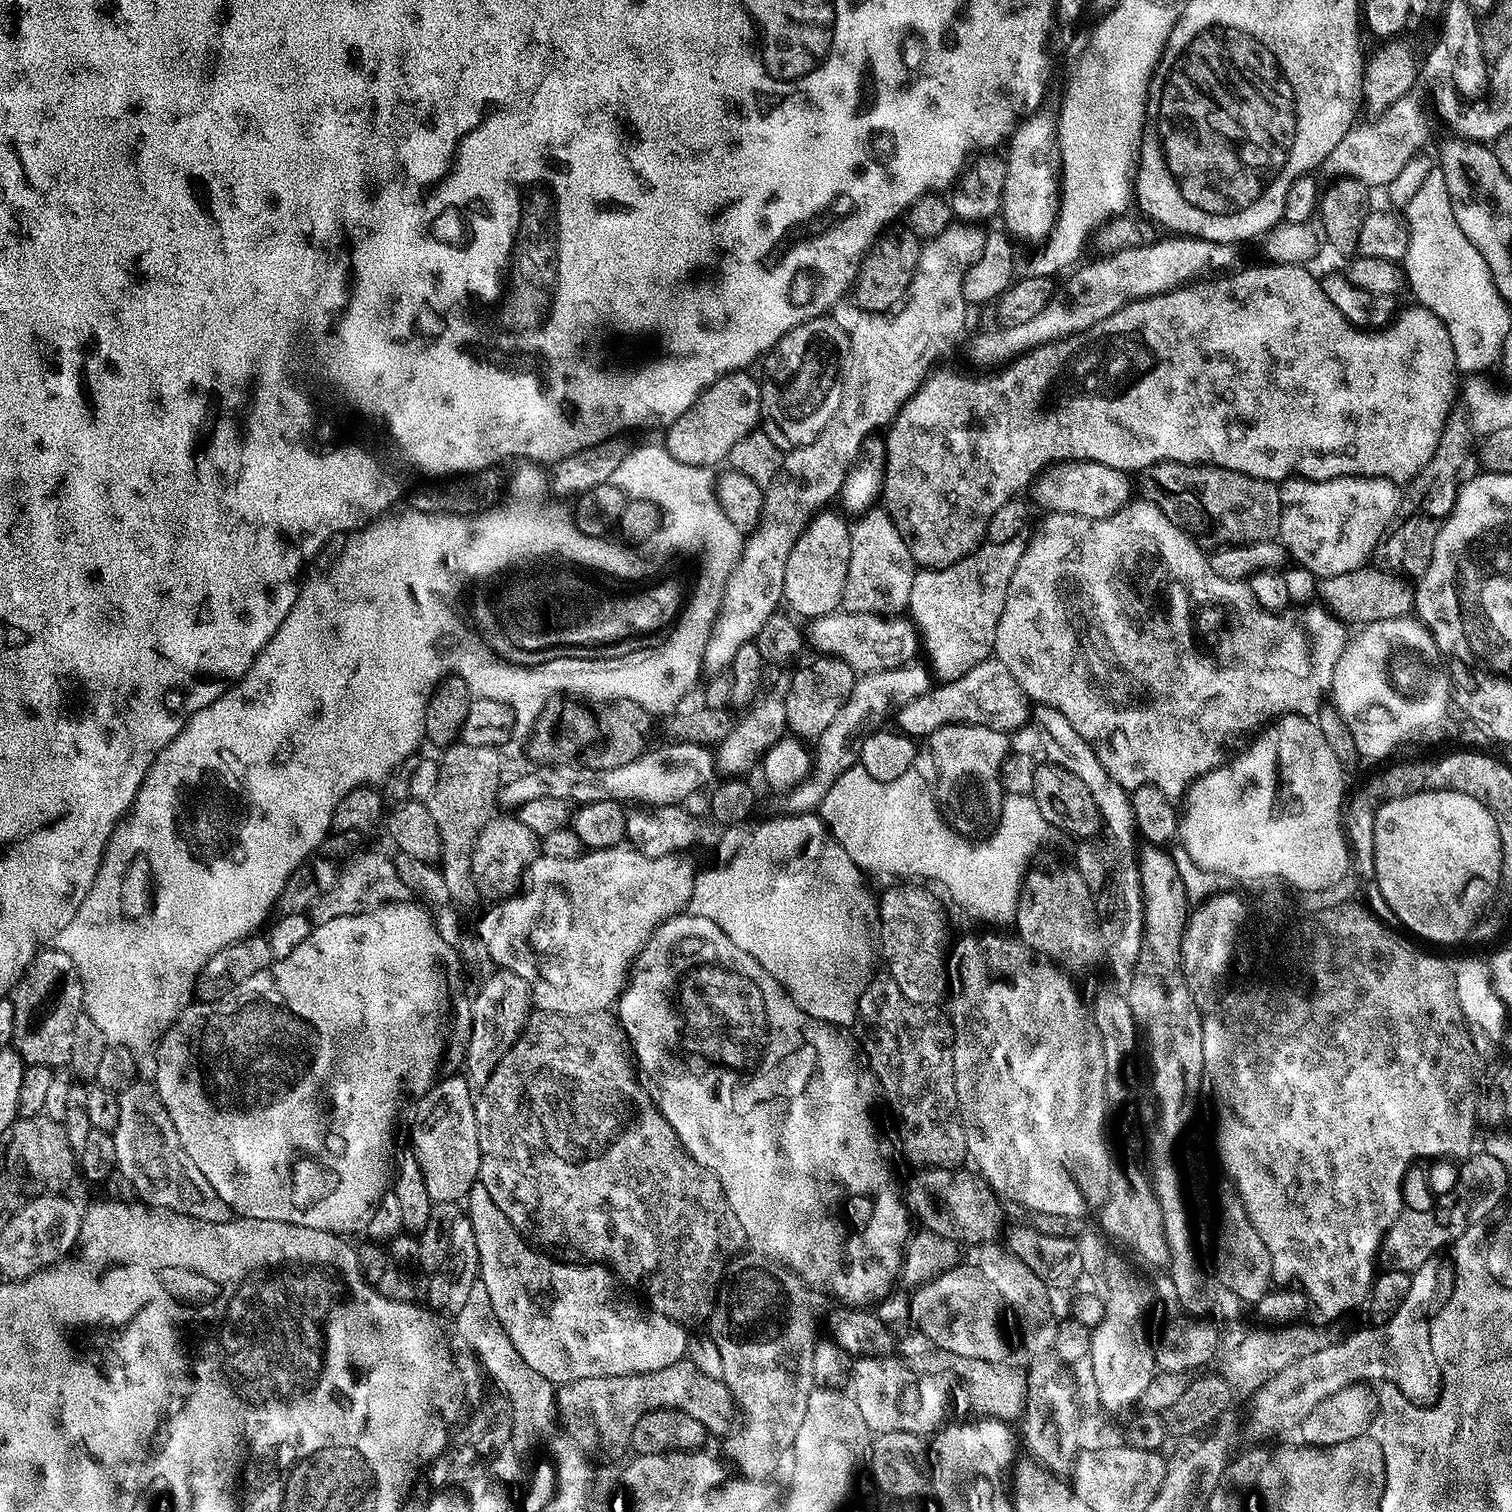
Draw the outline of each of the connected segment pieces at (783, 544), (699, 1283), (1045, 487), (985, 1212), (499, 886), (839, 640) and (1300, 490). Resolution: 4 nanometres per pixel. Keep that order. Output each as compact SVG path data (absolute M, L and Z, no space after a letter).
M952 222L948 227L933 236L932 239L925 239L923 241L920 257L918 258L918 266L914 270L914 278L910 282L908 287L908 293L905 294L902 303L895 310L889 310L886 312L865 312L857 315L857 320L853 322L852 328L850 324L850 331L848 332L848 351L844 357L842 365L842 375L840 381L842 382L842 398L838 402L838 410L830 418L830 422L826 422L826 426L818 434L818 438L814 438L812 444L808 444L804 448L791 449L785 455L784 465L780 468L780 474L772 481L771 484L767 485L764 493L764 505L762 506L762 512L760 514L760 520L757 521L755 528L751 532L747 533L746 539L743 541L740 549L740 556L736 559L736 564L732 568L732 573L729 575L726 586L724 587L724 593L722 594L722 602L720 603L720 609L716 615L716 620L712 623L712 629L710 630L710 636L706 642L706 648L704 650L702 668L705 673L708 674L720 674L725 670L731 669L732 659L734 654L738 654L738 646L746 646L747 644L753 643L758 634L758 630L762 630L762 626L766 626L766 618L777 615L778 609L776 608L779 604L782 604L784 600L784 579L786 578L786 558L790 558L790 550L794 550L794 542L798 542L798 538L804 533L804 528L809 522L812 521L813 515L828 504L831 500L835 501L840 494L840 487L844 484L844 478L848 471L851 470L853 464L856 463L863 447L864 441L869 439L873 435L872 432L875 428L891 425L892 421L896 419L896 413L900 411L903 404L910 399L916 392L916 389L924 383L929 372L933 369L932 363L935 362L939 356L944 356L956 343L960 340L960 335L964 332L964 323L968 320L968 311L970 311L970 305L965 300L962 294L962 282L964 281L964 275L966 270L974 263L978 262L978 258L982 254L982 246L986 246L986 232L983 227L977 226L972 222Z
M533 1011L524 1023L520 1037L512 1043L510 1050L506 1050L502 1062L494 1066L494 1074L490 1074L486 1086L479 1089L474 1103L480 1147L478 1183L486 1186L490 1198L494 1198L494 1206L502 1210L514 1230L533 1248L547 1254L554 1261L568 1265L599 1266L607 1269L625 1289L637 1288L644 1295L643 1303L651 1311L665 1316L668 1320L685 1322L684 1320L692 1320L695 1316L703 1317L711 1309L725 1268L746 1248L742 1222L734 1218L734 1210L730 1210L730 1202L726 1202L726 1194L716 1175L706 1166L699 1164L684 1148L678 1134L674 1134L674 1126L666 1122L666 1118L657 1108L651 1091L638 1079L628 1034L611 1011L591 1012L581 1016Z
M1062 460L1048 465L1030 485L1031 503L1044 508L1045 513L1061 512L1084 516L1087 520L1097 520L1113 516L1128 503L1134 492L1134 484L1129 473L1119 472L1110 466L1102 466L1102 462L1089 460Z
M929 1168L917 1171L908 1188L906 1186L905 1201L911 1215L918 1222L920 1220L929 1232L969 1246L993 1243L1004 1224L1003 1201L980 1173L966 1169Z
M500 815L488 821L472 848L472 877L481 897L488 899L489 896L492 900L499 896L511 897L521 887L522 877L538 855L537 836L529 828L522 826L519 818L512 817L511 820L508 817L511 815Z
M837 610L830 615L813 616L807 621L806 640L824 656L834 656L846 662L858 674L883 672L901 667L918 648L915 627L898 616L883 617L869 612L845 612Z
M1339 476L1333 480L1303 480L1288 478L1279 485L1280 530L1279 543L1297 565L1310 570L1317 578L1325 578L1365 567L1379 540L1385 539L1388 523L1400 508L1401 489L1394 482L1377 476Z

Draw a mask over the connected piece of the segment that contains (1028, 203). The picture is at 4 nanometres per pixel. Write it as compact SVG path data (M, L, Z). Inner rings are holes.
M1033 111L1017 123L1007 141L1006 186L1002 194L1003 227L1009 237L1020 240L1047 241L1060 212L1060 143L1056 140L1056 116ZM1025 119L1025 120L1024 120ZM1017 236L1017 237L1016 237Z

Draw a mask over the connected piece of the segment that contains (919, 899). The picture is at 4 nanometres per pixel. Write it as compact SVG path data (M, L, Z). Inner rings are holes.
M916 882L904 883L908 884L896 884L878 896L878 952L882 957L882 964L884 960L885 966L888 967L885 968L887 975L891 976L894 982L898 982L898 990L902 990L902 994L906 994L910 1002L936 1006L941 1003L940 995L949 991L950 968L946 963L946 953L950 948L948 916L944 913L939 898L928 889L931 887L921 886Z

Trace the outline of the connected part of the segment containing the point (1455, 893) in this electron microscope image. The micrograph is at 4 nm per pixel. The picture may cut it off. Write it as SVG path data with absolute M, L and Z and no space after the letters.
M1423 791L1412 792L1409 796L1398 797L1399 795L1397 795L1395 798L1385 800L1377 808L1374 818L1376 885L1382 894L1384 903L1390 906L1390 910L1394 910L1394 914L1400 919L1400 923L1405 929L1408 927L1414 935L1421 936L1424 940L1433 940L1436 944L1452 944L1455 940L1461 939L1463 941L1467 937L1468 931L1475 928L1481 917L1485 915L1484 907L1491 902L1492 895L1497 895L1500 887L1500 835L1494 822L1494 814L1490 814L1486 810L1486 806L1482 806L1482 802L1478 802L1478 798L1470 798L1470 794L1465 792Z

